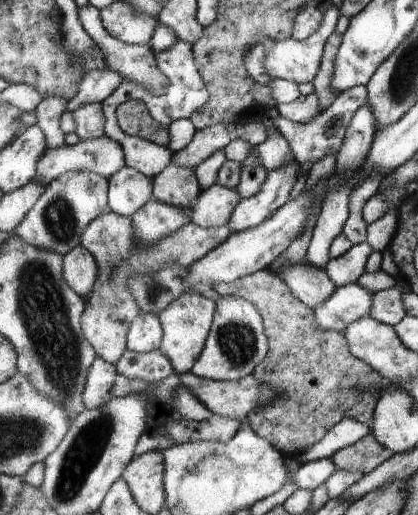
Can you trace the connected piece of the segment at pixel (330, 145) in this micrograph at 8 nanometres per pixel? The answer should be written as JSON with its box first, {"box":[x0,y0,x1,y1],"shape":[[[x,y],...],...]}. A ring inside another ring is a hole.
{"box":[277,85,368,199],"shape":[[[359,85],[347,89],[347,91],[343,91],[337,98],[337,101],[335,101],[323,115],[319,115],[319,117],[317,117],[315,121],[311,121],[311,123],[295,123],[289,119],[279,117],[277,127],[279,127],[281,133],[289,142],[303,170],[302,174],[297,177],[297,183],[295,183],[293,193],[291,193],[291,199],[295,199],[295,197],[298,197],[303,192],[311,167],[313,167],[321,157],[329,157],[329,155],[335,155],[335,157],[337,157],[339,149],[343,147],[345,135],[353,121],[353,117],[355,117],[357,111],[359,111],[363,105],[367,105],[367,102],[368,87]]]}

